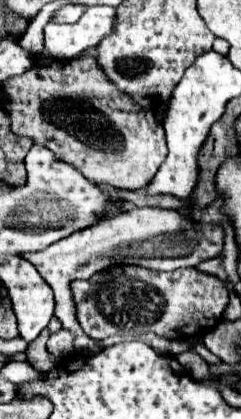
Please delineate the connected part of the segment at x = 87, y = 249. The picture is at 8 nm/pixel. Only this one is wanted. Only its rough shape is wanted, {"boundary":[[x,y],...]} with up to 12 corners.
{"boundary":[[133,208],[25,254],[75,350],[97,354],[69,290],[111,264],[159,272],[215,258],[223,228]]}

